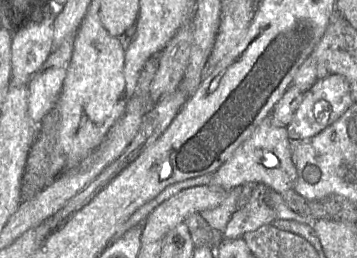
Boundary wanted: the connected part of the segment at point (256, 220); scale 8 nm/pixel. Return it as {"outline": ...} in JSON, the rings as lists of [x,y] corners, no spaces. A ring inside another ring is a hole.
{"outline":[[[253,184],[248,203],[231,216],[223,232],[223,239],[241,238],[245,233],[271,224],[277,218],[275,210],[266,201],[266,194],[266,186]]]}

